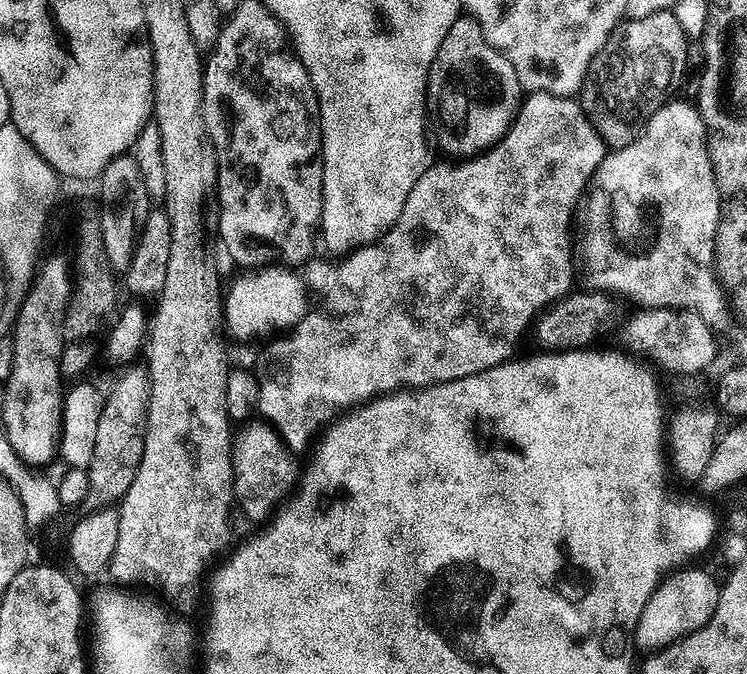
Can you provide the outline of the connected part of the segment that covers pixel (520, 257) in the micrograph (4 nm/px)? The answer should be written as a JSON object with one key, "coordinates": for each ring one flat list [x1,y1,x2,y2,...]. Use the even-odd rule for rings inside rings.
{"coordinates":[[529,92,529,93,527,93,527,95,525,95,525,96,524,96,524,97,523,97,523,99,521,99,521,101,520,101,520,108,519,108,519,110,517,110,517,112,516,112,516,117,515,117,515,118,514,118,514,122,513,122,513,123,512,123,512,125,510,125,510,126,509,126,509,127,508,127,508,132,507,132,507,133,506,133,506,134,505,134,505,135,504,135,504,136,503,136,503,138,501,138,501,139,500,139,500,141,499,141,499,142,498,142,498,143,497,143,497,144,493,144,493,145,492,145,492,147,490,147,490,148,486,148,486,149,484,149,484,151,483,151,483,152,481,152,481,153,479,153,479,154,476,154,476,155,474,155,474,156,472,156,472,157,471,157,471,158,460,158,460,159,457,159,457,160,456,160,456,161,455,161,455,162,448,162,448,163,452,163,452,164,436,164,436,162,432,162,432,163,429,163,429,165,428,165,428,168,427,168,427,169,426,169,426,170,425,170,425,172,424,172,424,173,423,173,423,174,422,174,422,178,418,178,418,182,417,182,417,183,416,183,416,185,415,185,415,186,414,186,414,190,412,190,412,191,411,191,411,192,410,192,410,198,406,198,406,206,405,206,405,207,404,207,404,209,403,209,403,210,402,210,402,214,401,214,401,215,400,215,400,217,399,217,399,218,398,218,398,222,397,222,397,223,396,223,396,224,395,224,395,225,394,225,394,226,393,226,393,228,392,228,392,229,390,229,390,230,389,230,389,232,387,232,387,233,386,233,386,235,384,235,384,236,382,236,382,237,380,237,380,239,379,239,379,240,377,240,377,241,376,241,376,243,374,243,374,244,366,244,366,245,364,245,364,247,363,247,363,248,354,248,354,249,352,249,352,251,351,251,351,252,349,252,349,253,347,253,347,254,344,254,344,255,341,255,341,256,340,256,340,257,339,257,339,259,336,259,336,258,328,258,328,259,332,259,332,260,319,260,319,258,313,258,313,259,311,259,311,260,309,260,309,261,308,261,308,263,307,263,307,264,305,264,305,265,303,265,303,268,302,268,302,279,303,279,303,281,304,281,304,283,305,283,305,285,307,285,307,287,308,287,308,288,309,288,309,289,311,289,311,291,312,291,312,292,313,292,313,293,315,293,315,292,314,292,314,291,316,291,316,292,317,292,317,294,318,294,318,295,320,295,320,296,324,296,324,304,325,304,325,306,326,306,326,307,328,307,328,309,326,309,326,310,325,310,325,312,315,312,315,310,312,310,312,311,309,311,309,312,308,312,308,313,307,313,307,315,305,315,305,317,304,317,304,319,303,319,303,320,301,320,301,321,300,321,300,323,299,323,299,324,297,324,297,325,295,325,295,327,293,327,293,328,292,328,292,329,291,329,291,331,289,331,289,332,288,332,288,333,287,333,287,334,284,334,284,335,281,335,281,336,280,336,280,337,279,337,279,338,276,338,276,339,273,339,273,340,272,340,272,341,271,341,271,342,268,342,268,343,272,343,272,342,273,342,273,344,268,344,268,345,266,345,266,346,265,346,265,348,264,348,264,353,262,353,262,354,261,354,261,356,260,356,260,357,258,357,258,358,257,358,257,360,256,360,256,368,255,368,255,367,254,367,254,375,255,375,255,377,256,377,256,386,257,386,257,388,258,388,258,402,257,402,257,403,256,403,256,406,257,406,257,409,258,409,258,412,259,412,259,415,261,415,261,414,262,414,262,415,264,415,264,416,265,416,265,417,264,417,264,416,261,416,261,417,263,417,263,419,264,419,264,420,265,420,265,421,267,421,267,423,268,423,268,424,269,424,269,425,271,425,271,427,272,427,272,428,273,428,273,429,274,429,274,431,275,431,275,432,276,432,276,433,277,433,277,435,278,435,278,436,279,436,279,437,280,437,280,439,281,439,281,440,282,440,282,441,283,441,283,444,284,444,284,446,285,446,285,448,286,448,286,449,288,449,288,450,297,450,297,449,296,449,296,448,304,448,304,447,306,447,306,446,307,446,307,444,308,444,308,443,310,443,310,442,311,442,311,440,312,440,312,419,314,419,314,418,315,418,315,416,324,416,324,415,326,415,326,414,327,414,327,412,328,412,328,408,348,408,348,409,347,409,347,410,352,410,352,409,355,409,355,408,356,408,356,407,357,407,357,406,364,406,364,405,367,405,367,404,368,404,368,403,369,403,369,402,372,402,372,401,375,401,375,400,376,400,376,399,377,399,377,398,380,398,380,397,383,397,383,396,384,396,384,395,385,395,385,394,396,394,396,393,399,393,399,392,400,392,400,391,401,391,401,390,419,390,419,389,421,389,421,388,430,388,430,387,432,387,432,386,434,386,434,385,435,385,435,384,446,384,446,383,452,383,452,382,454,382,454,381,455,381,455,380,458,380,458,379,464,379,464,378,470,378,470,377,471,377,471,376,473,376,473,375,474,375,474,374,478,374,478,373,479,373,479,372,481,372,481,371,482,371,482,370,490,370,490,369,491,369,491,368,493,368,493,367,494,367,494,366,498,366,498,365,499,365,499,364,504,364,504,363,505,363,505,362,506,362,506,361,508,361,508,360,511,360,511,359,513,359,513,357,515,357,515,356,516,356,516,355,517,355,517,352,516,352,516,347,518,347,518,346,519,346,519,344,520,344,520,339,522,339,522,338,523,338,523,336,524,336,524,331,526,331,526,330,527,330,527,328,528,328,528,327,529,327,529,328,528,328,528,331,529,331,529,329,531,329,531,328,532,328,532,327,533,327,533,324,534,324,534,321,535,321,535,320,536,320,536,319,537,319,537,317,539,317,539,316,540,316,540,315,541,315,541,313,543,313,543,312,544,312,544,311,545,311,545,309,547,309,547,308,548,308,548,307,549,307,549,306,552,306,552,305,555,305,555,304,556,304,556,303,557,303,557,302,559,302,559,301,561,301,561,300,563,300,563,299,564,299,564,297,565,297,565,296,567,296,567,295,569,295,569,293,571,293,571,292,572,292,572,291,573,291,573,288,574,288,574,285,572,285,572,215,574,215,574,214,575,214,575,212,576,212,576,207,578,207,578,206,579,206,579,204,580,204,580,207,581,207,581,204,582,204,582,201,583,201,583,200,584,200,584,199,585,199,585,196,586,196,586,193,587,193,587,192,588,192,588,191,589,191,589,188,590,188,590,185,591,185,591,184,592,184,592,183,593,183,593,177,594,177,594,176,595,176,595,175,596,175,596,172,597,172,597,171,598,171,598,169,600,169,600,164,601,164,601,163,602,163,602,162,603,162,603,160,604,160,604,157,605,157,605,155,606,155,606,145,605,145,605,142,604,142,604,139,603,139,603,138,602,138,602,137,601,137,601,136,600,136,600,135,599,135,599,134,598,134,598,130,596,130,596,129,595,129,595,128,594,128,594,126,593,126,593,125,592,125,592,124,591,124,591,123,590,123,590,121,589,121,589,120,588,120,588,119,587,119,587,118,586,118,586,114,585,114,585,113,584,113,584,105,583,105,583,104,581,104,581,103,580,103,580,101,579,101,579,99,576,99,576,98,573,98,573,97,570,97,570,96,555,96,555,95,554,95,554,94,546,94,546,93,545,93,545,92]]}

